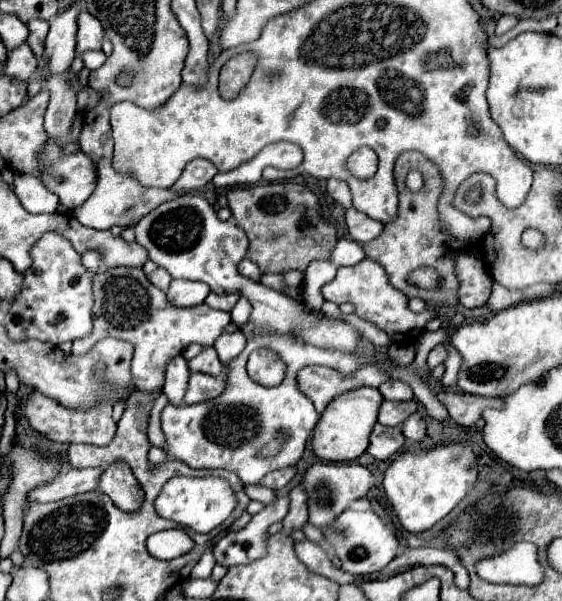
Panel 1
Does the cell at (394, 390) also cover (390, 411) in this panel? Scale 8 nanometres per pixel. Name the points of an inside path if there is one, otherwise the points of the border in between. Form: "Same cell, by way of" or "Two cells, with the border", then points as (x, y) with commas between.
Two cells, with the border (385, 400), (406, 402), (415, 399)

